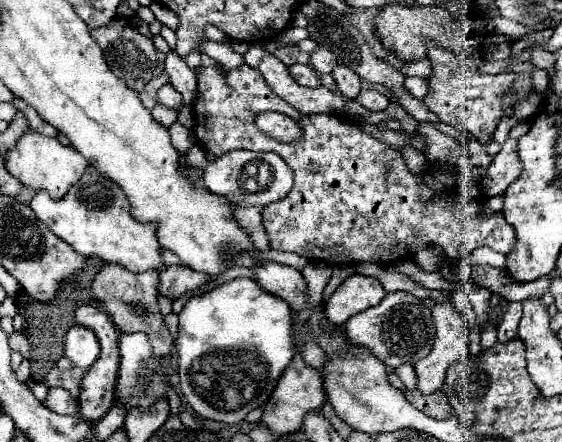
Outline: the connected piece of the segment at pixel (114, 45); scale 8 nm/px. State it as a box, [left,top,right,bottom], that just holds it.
[90,17,156,93]

